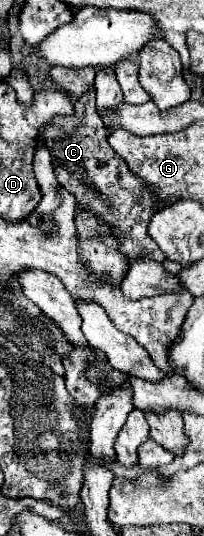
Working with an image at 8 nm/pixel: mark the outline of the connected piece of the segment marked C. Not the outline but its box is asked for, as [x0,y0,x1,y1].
[43,88,165,262]

